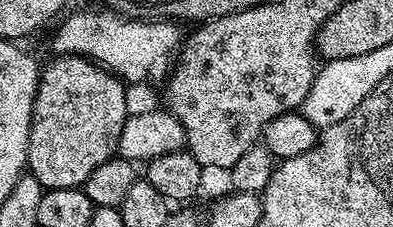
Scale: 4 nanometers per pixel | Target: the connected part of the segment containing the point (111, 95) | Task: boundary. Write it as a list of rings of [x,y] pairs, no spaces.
[[[63,53],[62,58],[41,67],[38,76],[38,91],[34,97],[34,118],[30,121],[30,139],[26,153],[29,173],[46,190],[56,188],[85,187],[88,176],[104,160],[115,157],[120,132],[128,117],[126,90],[121,78],[111,74],[97,62],[83,58],[81,54]]]

